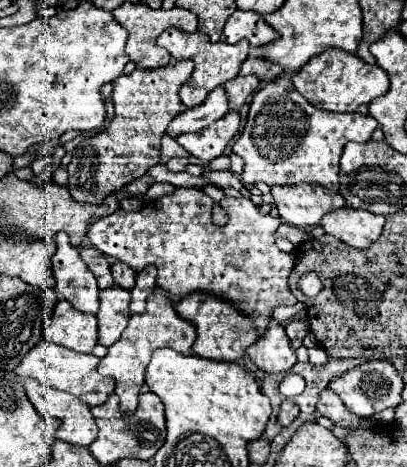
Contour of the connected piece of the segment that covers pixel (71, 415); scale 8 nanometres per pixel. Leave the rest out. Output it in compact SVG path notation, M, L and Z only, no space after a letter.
M23 377L21 381L25 385L27 397L33 401L41 415L61 419L57 439L73 445L91 445L91 441L95 441L97 423L83 401L79 401L71 393L41 385L29 377Z

